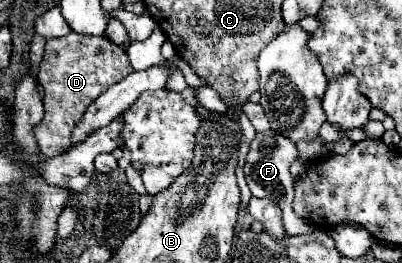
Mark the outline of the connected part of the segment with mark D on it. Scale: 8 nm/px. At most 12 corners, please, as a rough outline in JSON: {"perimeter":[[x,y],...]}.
{"perimeter":[[107,36],[49,38],[39,154],[63,154],[89,104],[129,72]]}

